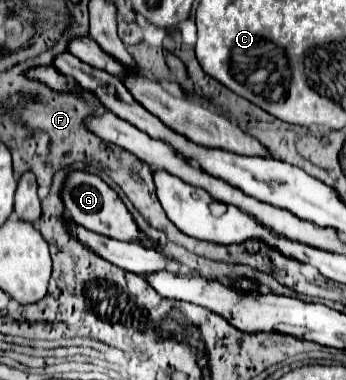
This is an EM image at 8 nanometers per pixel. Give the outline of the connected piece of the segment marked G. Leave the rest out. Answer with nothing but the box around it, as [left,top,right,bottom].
[62,171,152,247]

